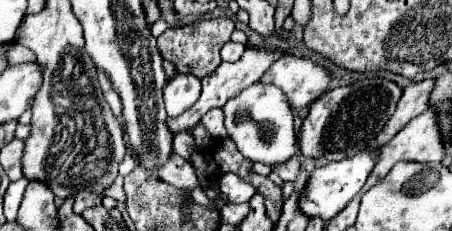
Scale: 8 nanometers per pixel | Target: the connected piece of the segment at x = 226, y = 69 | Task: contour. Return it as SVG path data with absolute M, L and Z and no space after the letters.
M253 46L253 48L247 48L245 54L243 54L237 62L221 62L221 66L219 66L215 72L211 72L211 74L207 74L207 76L203 78L201 98L199 98L189 110L185 110L181 116L167 120L167 126L169 126L175 134L181 132L181 130L189 130L189 128L197 126L199 120L201 120L201 116L203 116L207 110L211 110L211 108L223 108L223 104L225 104L231 96L237 96L239 92L243 92L243 88L255 84L255 82L263 76L263 72L265 72L275 60L279 60L281 56L285 56L285 52L283 52L281 48L257 48L257 46Z

